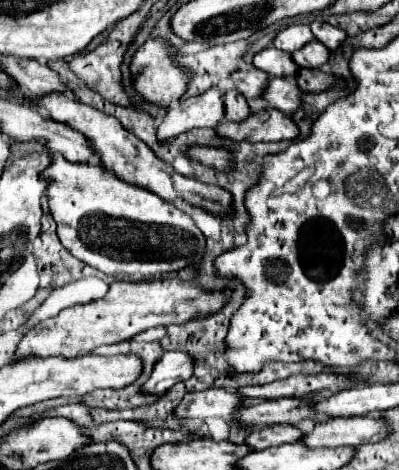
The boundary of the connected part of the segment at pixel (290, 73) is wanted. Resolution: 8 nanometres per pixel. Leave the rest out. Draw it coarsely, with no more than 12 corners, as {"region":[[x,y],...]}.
{"region":[[269,46],[253,56],[253,66],[269,76],[293,78],[289,54]]}

